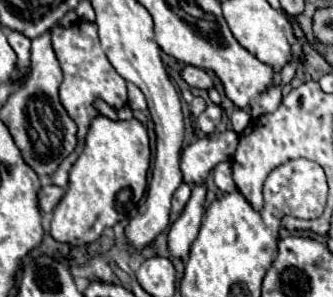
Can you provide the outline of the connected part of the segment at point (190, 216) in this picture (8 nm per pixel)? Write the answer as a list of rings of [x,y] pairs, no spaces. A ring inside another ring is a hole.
[[[197,185],[193,187],[191,199],[185,205],[181,217],[171,225],[169,229],[169,237],[167,237],[167,245],[169,251],[175,259],[181,259],[183,263],[189,259],[189,249],[191,243],[195,241],[199,227],[201,227],[201,219],[203,219],[203,203],[205,203],[205,187]]]

